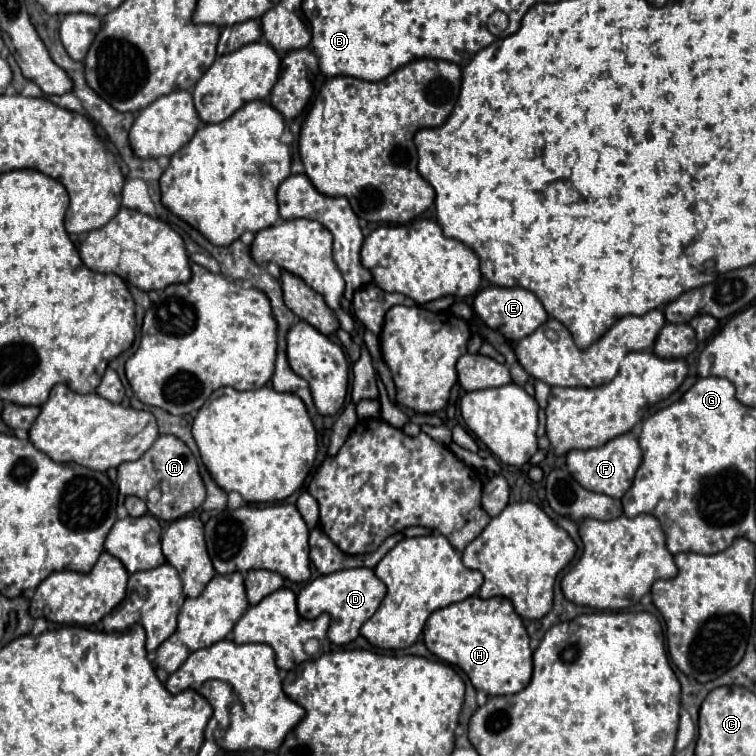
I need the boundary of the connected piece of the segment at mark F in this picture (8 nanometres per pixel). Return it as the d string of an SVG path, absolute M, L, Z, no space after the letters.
M627 432L623 436L617 436L609 440L601 448L591 448L591 450L571 450L567 454L567 470L571 476L587 490L607 494L611 498L621 498L633 484L633 476L641 464L641 448L637 438Z

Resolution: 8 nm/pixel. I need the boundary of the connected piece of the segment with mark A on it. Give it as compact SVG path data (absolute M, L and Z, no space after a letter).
M159 436L155 440L155 444L139 460L123 462L117 468L117 484L121 495L137 496L145 502L147 502L147 494L151 492L151 488L157 486L161 490L161 498L157 504L147 502L147 508L155 518L167 520L167 522L173 522L181 516L195 512L205 500L205 486L203 486L203 480L199 476L195 456L175 436Z

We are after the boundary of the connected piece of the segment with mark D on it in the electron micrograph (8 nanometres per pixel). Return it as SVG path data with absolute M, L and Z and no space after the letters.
M351 568L351 570L339 570L327 576L319 576L313 582L309 582L297 596L297 610L305 620L313 620L319 614L327 612L331 616L331 628L327 632L327 638L333 644L347 644L359 636L359 628L365 620L369 620L375 610L379 608L383 596L385 596L385 584L375 576L369 568Z

